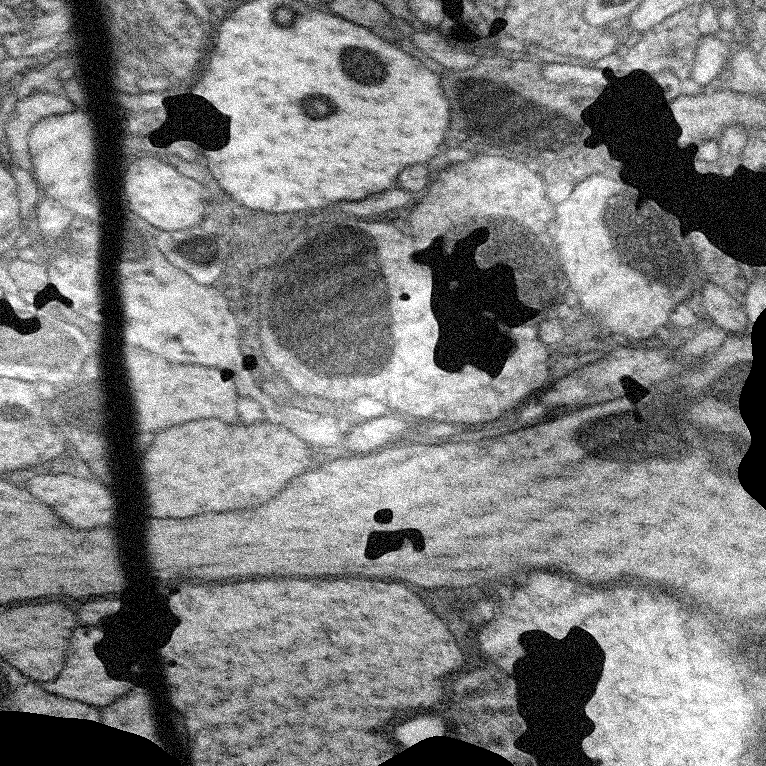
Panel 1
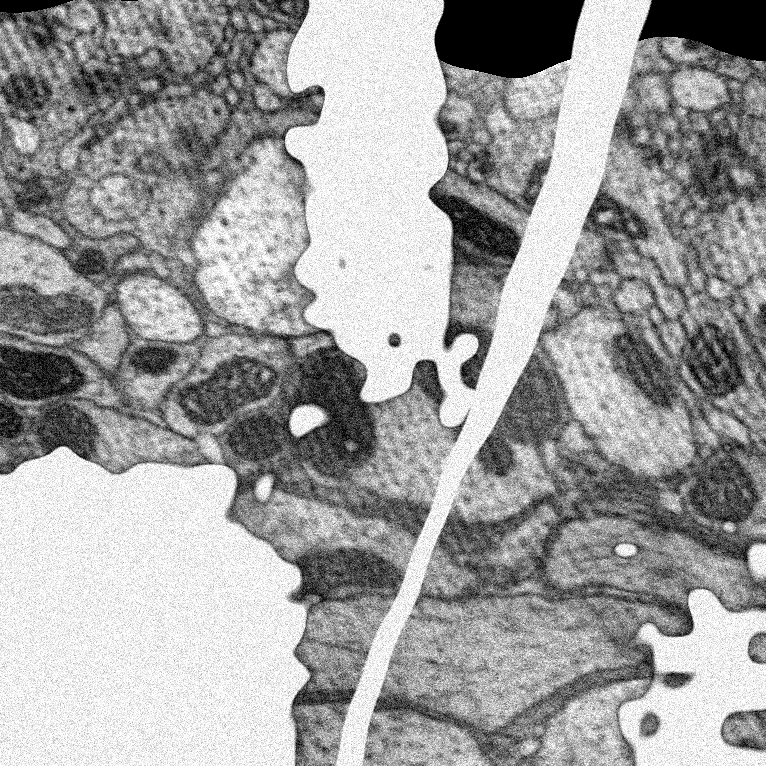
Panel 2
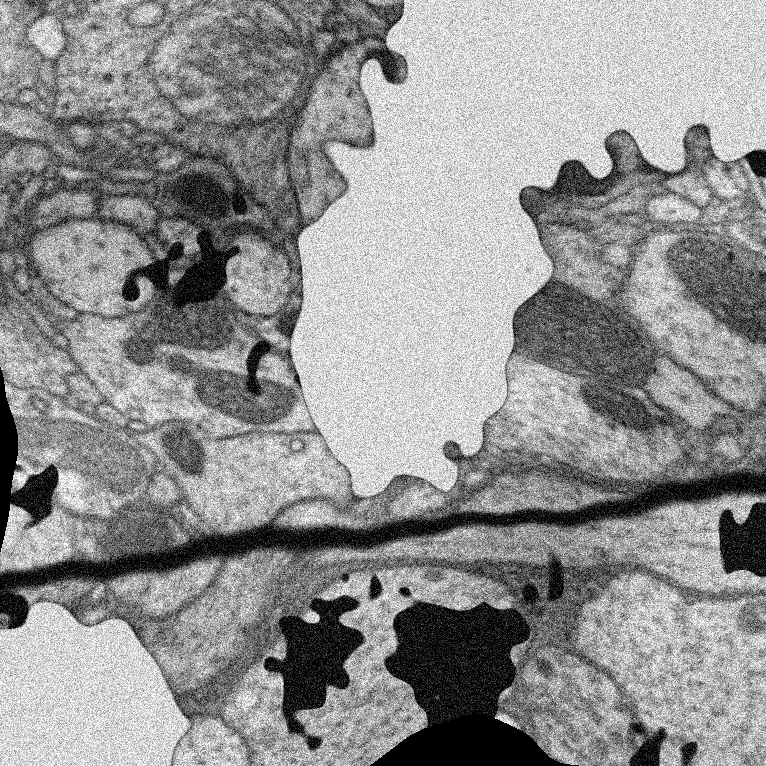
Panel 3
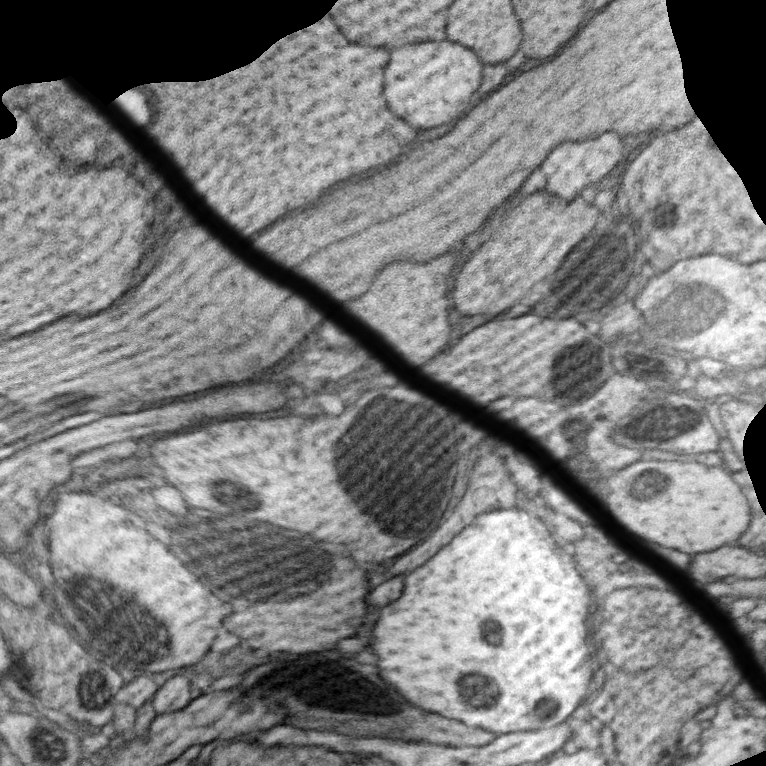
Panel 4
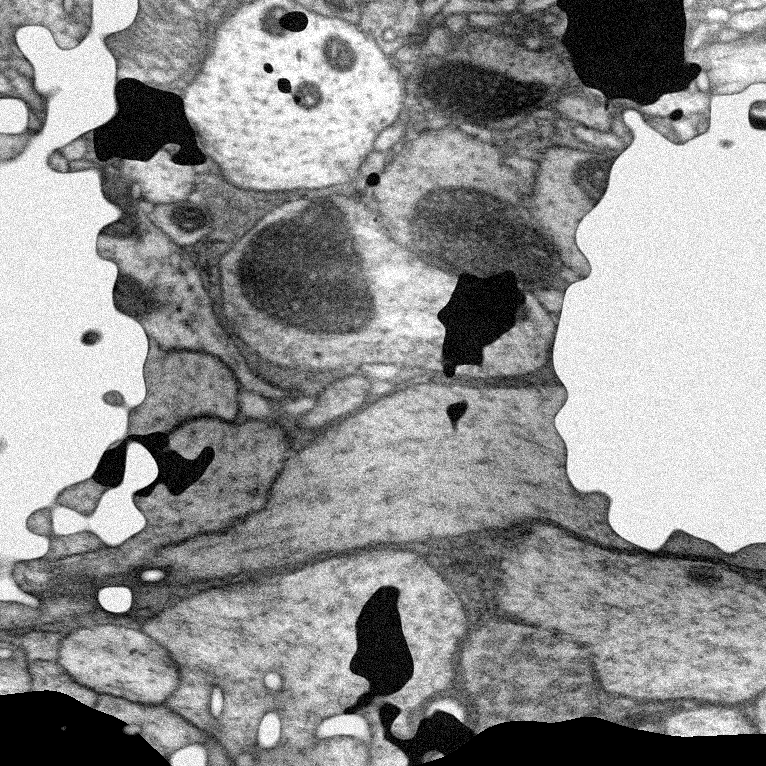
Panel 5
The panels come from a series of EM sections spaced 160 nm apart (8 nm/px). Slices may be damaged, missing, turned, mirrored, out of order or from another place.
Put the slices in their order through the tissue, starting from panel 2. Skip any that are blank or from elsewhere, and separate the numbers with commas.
2, 4, 1, 5, 3

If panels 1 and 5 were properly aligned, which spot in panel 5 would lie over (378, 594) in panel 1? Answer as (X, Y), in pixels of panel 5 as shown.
(404, 564)

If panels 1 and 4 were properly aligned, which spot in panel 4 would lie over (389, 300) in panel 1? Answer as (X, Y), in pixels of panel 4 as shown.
(355, 498)

